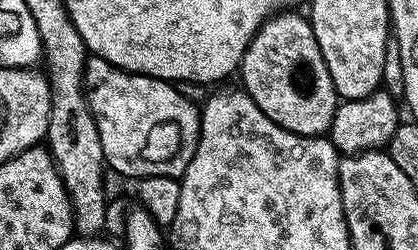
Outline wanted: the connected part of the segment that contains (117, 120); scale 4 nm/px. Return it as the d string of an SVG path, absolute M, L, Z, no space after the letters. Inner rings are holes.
M91 55L86 62L84 91L90 113L94 115L96 130L100 134L100 146L104 150L109 171L122 176L176 176L188 170L188 162L196 154L198 135L202 129L199 105L193 104L182 92L177 92L169 80L158 80L155 76L142 76L138 72L125 72L104 58Z

